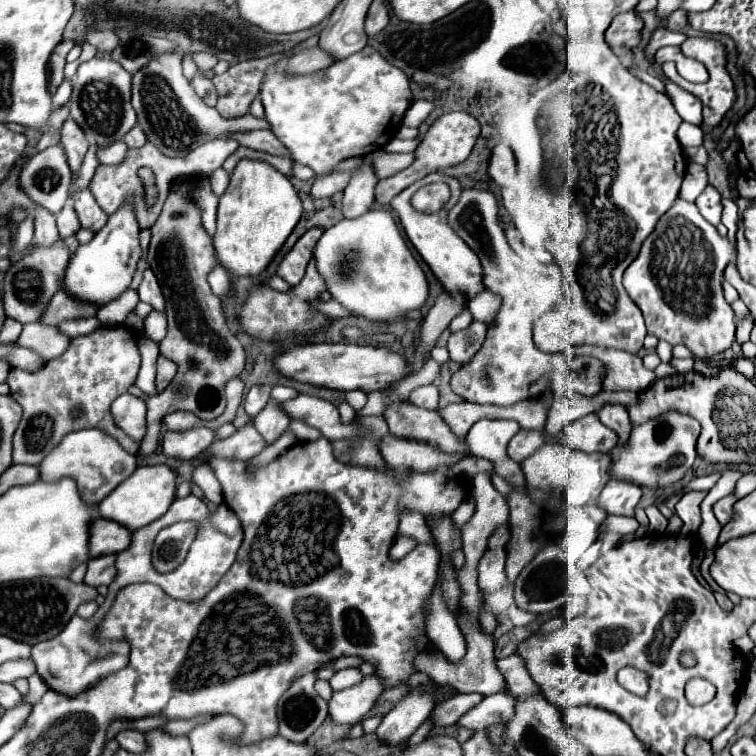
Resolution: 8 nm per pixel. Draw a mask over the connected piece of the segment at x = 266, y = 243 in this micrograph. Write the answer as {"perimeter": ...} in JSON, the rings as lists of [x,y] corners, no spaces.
{"perimeter":[[[242,160],[230,176],[228,190],[220,196],[214,250],[218,262],[232,276],[260,276],[292,234],[302,216],[302,202],[290,178],[266,162]]]}

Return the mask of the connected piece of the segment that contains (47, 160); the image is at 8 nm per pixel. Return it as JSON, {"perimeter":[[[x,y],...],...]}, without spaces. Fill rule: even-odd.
{"perimeter":[[[50,146],[28,158],[20,170],[18,182],[34,204],[58,214],[68,198],[72,182],[72,170],[62,146]]]}

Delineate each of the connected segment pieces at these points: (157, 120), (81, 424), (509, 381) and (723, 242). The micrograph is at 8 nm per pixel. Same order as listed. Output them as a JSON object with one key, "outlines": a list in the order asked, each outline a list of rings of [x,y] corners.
{"outlines":[[[[160,56],[142,72],[134,74],[132,88],[132,104],[138,114],[138,124],[152,144],[160,148],[166,156],[184,156],[192,148],[216,140],[234,132],[250,132],[250,130],[270,130],[268,120],[256,118],[252,114],[244,114],[238,118],[224,118],[216,108],[208,106],[192,88],[190,80],[182,74],[182,56]]],[[[102,326],[88,336],[72,338],[70,348],[62,356],[46,362],[44,368],[40,368],[38,372],[10,370],[6,384],[10,386],[12,398],[24,408],[24,416],[14,434],[14,464],[32,464],[32,466],[40,464],[40,460],[46,454],[50,454],[52,448],[56,448],[58,442],[68,432],[84,430],[84,428],[98,428],[98,430],[106,432],[108,436],[112,436],[114,440],[118,440],[126,452],[136,454],[140,444],[134,442],[124,430],[120,430],[114,424],[110,406],[120,394],[124,394],[128,390],[130,384],[134,384],[138,368],[140,368],[140,352],[138,352],[136,336],[128,328],[122,328],[122,326]]],[[[476,188],[464,190],[458,204],[450,210],[450,224],[458,232],[458,236],[462,236],[466,240],[466,244],[478,254],[478,258],[482,262],[482,270],[484,270],[484,280],[482,280],[484,288],[494,292],[502,300],[498,314],[494,316],[494,320],[488,326],[482,348],[472,356],[472,360],[468,364],[464,364],[458,372],[452,374],[452,378],[450,378],[452,390],[468,402],[494,404],[494,406],[514,406],[522,400],[544,394],[546,390],[554,388],[560,382],[562,372],[568,370],[570,354],[540,352],[532,342],[532,324],[536,318],[540,318],[544,312],[548,312],[554,306],[554,298],[562,296],[562,284],[564,284],[562,268],[558,268],[556,262],[552,262],[552,264],[536,262],[536,266],[530,266],[508,246],[504,230],[498,226],[498,202],[496,202],[494,194],[488,190],[476,190]]],[[[678,196],[672,208],[658,220],[654,232],[646,238],[638,258],[630,264],[624,276],[624,288],[642,310],[648,334],[670,344],[684,344],[696,360],[712,358],[728,350],[734,344],[736,316],[730,304],[724,300],[722,280],[724,270],[732,260],[736,260],[736,246],[728,242],[728,238],[720,238],[716,228],[700,216],[694,202],[682,200]]]]}

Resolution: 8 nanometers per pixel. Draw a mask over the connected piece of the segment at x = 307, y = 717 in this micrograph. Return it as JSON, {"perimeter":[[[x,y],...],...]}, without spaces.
{"perimeter":[[[306,674],[294,680],[278,702],[278,734],[290,742],[306,742],[326,716],[328,702],[316,694],[314,708],[314,674]]]}

